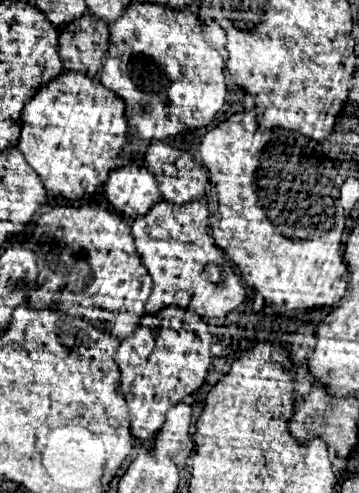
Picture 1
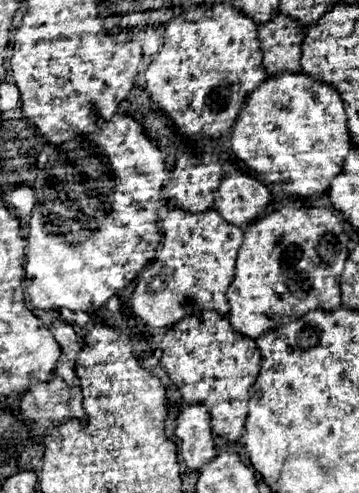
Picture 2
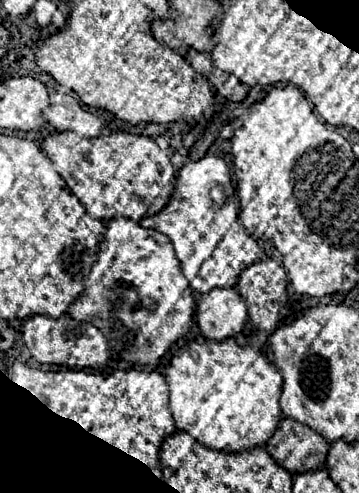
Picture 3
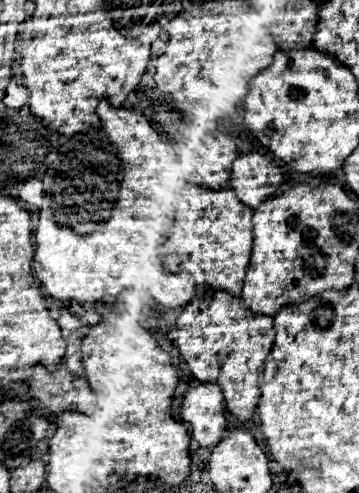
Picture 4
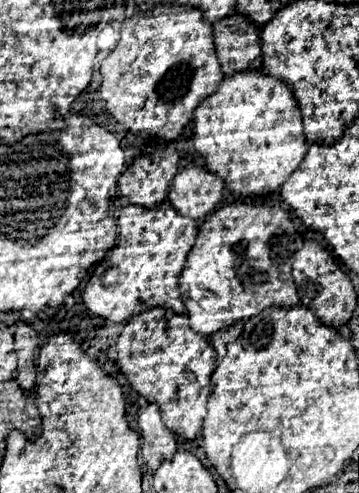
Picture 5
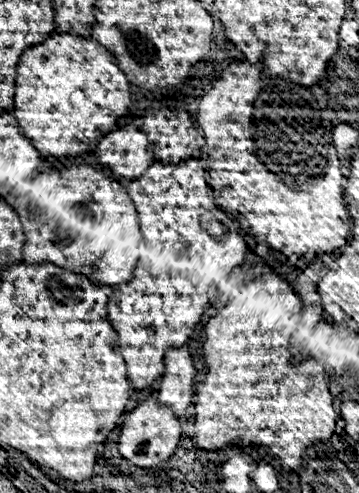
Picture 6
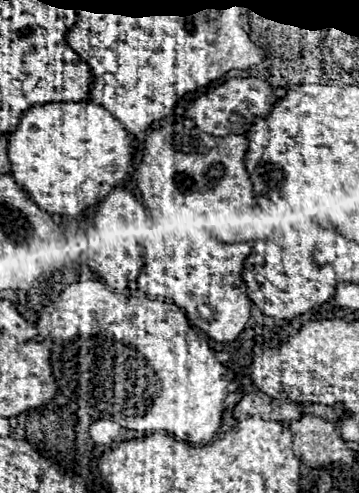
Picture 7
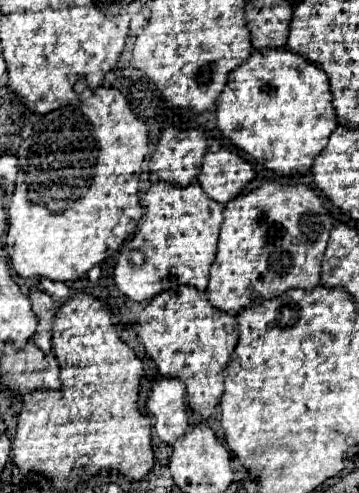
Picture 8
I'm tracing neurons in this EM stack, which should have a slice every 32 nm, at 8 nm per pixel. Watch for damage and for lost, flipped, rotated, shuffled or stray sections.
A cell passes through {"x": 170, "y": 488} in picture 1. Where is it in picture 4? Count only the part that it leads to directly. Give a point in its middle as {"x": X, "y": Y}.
{"x": 238, "y": 467}

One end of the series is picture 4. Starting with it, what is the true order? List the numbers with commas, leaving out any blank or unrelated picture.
4, 8, 2, 6, 7, 5, 3, 1

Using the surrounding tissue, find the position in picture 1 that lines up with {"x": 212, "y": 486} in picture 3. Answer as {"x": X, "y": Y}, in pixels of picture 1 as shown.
{"x": 0, "y": 78}

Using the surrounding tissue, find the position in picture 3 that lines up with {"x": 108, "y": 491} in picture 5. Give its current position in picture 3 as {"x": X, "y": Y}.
{"x": 68, "y": 46}

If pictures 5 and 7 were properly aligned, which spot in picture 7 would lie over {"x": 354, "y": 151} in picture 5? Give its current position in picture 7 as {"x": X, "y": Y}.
{"x": 107, "y": 55}

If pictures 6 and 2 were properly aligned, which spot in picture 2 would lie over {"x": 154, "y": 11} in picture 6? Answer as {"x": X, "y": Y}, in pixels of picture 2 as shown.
{"x": 202, "y": 61}

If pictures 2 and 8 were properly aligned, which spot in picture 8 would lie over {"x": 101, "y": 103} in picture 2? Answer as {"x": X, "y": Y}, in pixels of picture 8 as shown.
{"x": 87, "y": 77}

